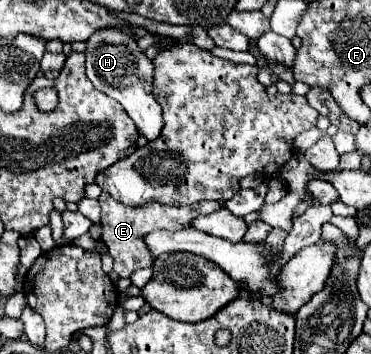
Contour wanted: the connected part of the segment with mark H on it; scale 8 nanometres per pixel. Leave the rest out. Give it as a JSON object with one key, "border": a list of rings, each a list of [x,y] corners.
{"border":[[[98,30],[88,38],[86,48],[86,76],[92,80],[92,84],[108,94],[110,98],[118,100],[128,116],[134,120],[138,132],[150,142],[160,136],[162,130],[162,110],[156,98],[152,96],[152,60],[144,56],[144,52],[138,50],[136,40],[118,32],[118,30]]]}

